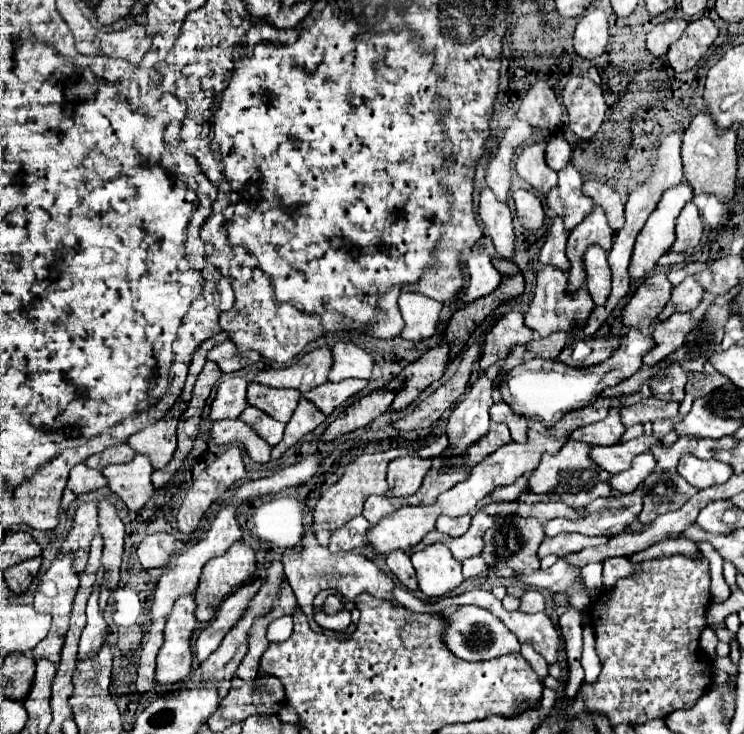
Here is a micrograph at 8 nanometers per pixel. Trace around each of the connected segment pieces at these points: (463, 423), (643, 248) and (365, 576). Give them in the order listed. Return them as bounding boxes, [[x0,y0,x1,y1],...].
[[446,362,502,454],[630,182,692,278],[284,524,394,619]]

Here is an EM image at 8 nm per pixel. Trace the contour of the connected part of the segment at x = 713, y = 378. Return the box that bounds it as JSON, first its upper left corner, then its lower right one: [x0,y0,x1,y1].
[680,362,728,414]

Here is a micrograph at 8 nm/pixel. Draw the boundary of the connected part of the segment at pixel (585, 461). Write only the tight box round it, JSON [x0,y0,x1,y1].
[530,440,610,494]

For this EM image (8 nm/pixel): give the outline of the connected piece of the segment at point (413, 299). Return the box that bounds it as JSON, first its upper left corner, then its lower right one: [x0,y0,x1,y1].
[398,292,442,342]

